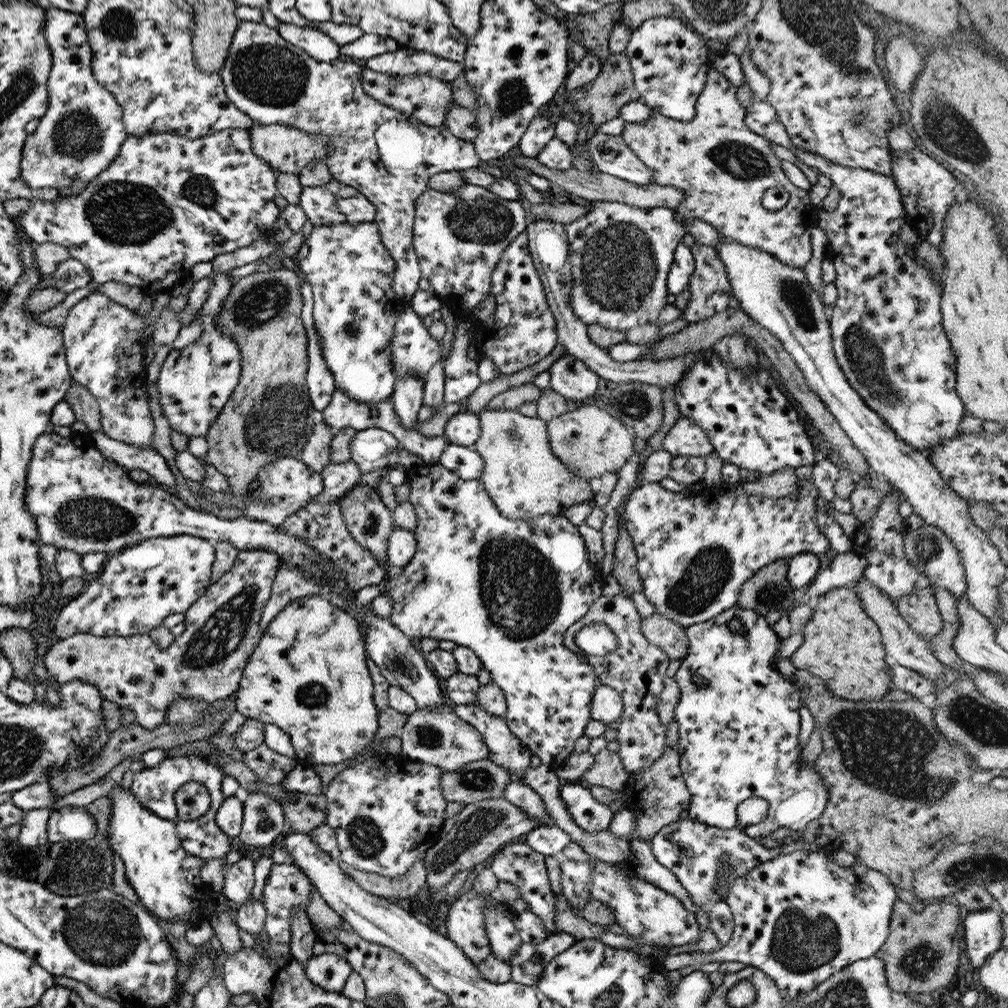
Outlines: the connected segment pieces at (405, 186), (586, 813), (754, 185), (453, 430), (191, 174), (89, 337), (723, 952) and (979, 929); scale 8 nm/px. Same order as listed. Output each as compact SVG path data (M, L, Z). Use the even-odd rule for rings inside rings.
M239 21L218 76L223 91L235 108L251 120L258 121L259 125L283 124L305 130L309 134L326 136L330 144L324 162L331 179L354 188L374 206L374 223L381 244L395 262L391 279L393 293L408 302L418 290L417 282L420 278L418 260L412 249L415 199L427 189L429 176L438 172L477 167L480 160L470 142L456 138L444 125L423 124L411 115L385 106L363 93L358 82L361 70L363 66L350 59L317 62L297 46L282 40L275 28L269 28L264 23Z
M579 782L562 783L559 788L559 798L563 801L567 813L575 824L583 831L605 830L612 819L612 813L607 806L593 799L589 788L585 788Z
M712 67L708 69L703 89L695 100L693 119L689 122L673 122L663 114L652 111L651 116L641 124L625 122L619 136L651 171L651 183L677 187L683 191L683 200L674 209L679 217L702 220L716 228L721 237L761 249L787 265L803 269L811 256L808 231L816 222L818 210L811 205L808 191L794 186L787 179L779 165L781 162L772 152L771 141L745 126L745 110L735 99L736 87L716 71ZM773 186L784 188L789 198L782 208L769 211L761 206L761 196L764 190Z
M458 411L444 424L445 436L449 443L471 447L479 437L479 419L470 411Z
M226 128L192 140L172 132L127 134L113 161L95 179L89 181L78 194L59 197L58 200L51 200L51 202L36 200L32 197L29 199L29 207L25 211L21 211L13 220L23 237L33 244L55 243L65 247L71 259L78 260L87 267L92 281L97 286L113 280L120 284L137 287L146 293L155 294L168 291L171 286L175 286L180 280L187 277L189 269L193 265L199 262L210 262L219 254L227 254L238 248L249 246L259 236L270 233L271 226L275 224L279 214L279 209L273 203L273 196L276 195L275 175L275 170L252 152L248 129Z
M91 293L78 300L67 313L62 324L61 336L65 347L65 362L73 382L78 382L87 388L95 398L99 408L101 432L127 445L147 445L152 447L153 424L149 407L147 406L145 377L145 349L141 343L143 321L136 311L127 309L119 303L109 300L101 293Z
M795 850L789 854L779 855L777 858L773 858L773 860L762 862L761 864L754 866L747 872L747 874L733 878L724 901L732 914L734 927L732 935L725 945L718 950L706 952L705 954L699 952L678 954L668 953L663 958L662 965L665 970L676 972L686 966L695 966L697 968L698 965L703 965L705 962L740 962L741 964L744 964L745 967L752 967L756 970L763 971L774 983L780 995L786 998L786 1000L796 1000L796 998L801 998L808 992L808 990L815 988L815 986L825 981L829 976L832 976L833 973L842 970L847 964L852 964L855 960L869 958L869 956L874 955L877 952L877 949L881 948L881 945L883 945L889 934L889 917L891 917L891 909L893 909L895 899L897 899L897 895L893 884L891 884L881 872L871 870L871 868L867 868L867 866L857 863L847 867L839 867L835 862L827 859L825 852L821 850Z
M989 908L968 912L962 923L965 939L963 950L970 964L979 970L985 960L1001 946L1001 913Z

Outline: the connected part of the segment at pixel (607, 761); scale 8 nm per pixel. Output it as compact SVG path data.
M603 748L593 755L591 767L581 774L579 780L589 782L591 786L603 786L611 791L621 792L628 788L630 776L625 771L618 753Z

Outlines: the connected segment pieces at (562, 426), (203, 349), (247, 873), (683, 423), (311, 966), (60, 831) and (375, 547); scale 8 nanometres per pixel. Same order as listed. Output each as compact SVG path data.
M599 404L582 405L564 412L548 420L545 428L551 453L581 479L600 477L603 473L617 474L633 453L635 436Z
M229 271L210 275L207 298L198 310L201 316L201 335L191 344L167 352L156 378L158 402L170 430L189 437L203 437L239 382L241 357L233 339L215 327L221 304L229 295L233 282Z
M242 857L223 870L223 896L229 902L243 904L253 888L253 858Z
M687 416L677 418L669 431L661 438L661 450L671 455L697 456L704 458L713 452L711 444L705 438L705 432L695 426Z
M321 953L307 960L304 972L310 982L326 992L339 992L352 970L343 957L333 953Z
M63 806L50 811L46 822L47 841L78 841L93 839L97 827L84 807Z
M358 480L342 497L342 500L338 502L338 506L341 519L351 539L359 543L359 546L363 549L366 549L381 569L386 569L388 562L386 547L387 538L389 538L392 532L392 513L381 502L378 490L371 486L366 486Z

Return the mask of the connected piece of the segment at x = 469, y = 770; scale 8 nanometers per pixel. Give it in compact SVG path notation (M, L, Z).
M489 760L469 762L454 772L446 772L446 770L440 770L439 772L439 780L441 780L439 784L441 784L443 800L446 800L446 802L460 802L463 805L481 799L501 798L503 791L505 791L503 790L505 783L511 781L504 768Z

